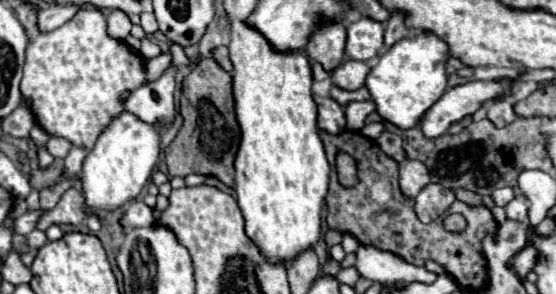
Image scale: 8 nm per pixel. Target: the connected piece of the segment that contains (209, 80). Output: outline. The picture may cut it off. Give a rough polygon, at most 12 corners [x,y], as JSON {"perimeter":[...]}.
{"perimeter":[[200,60],[184,78],[168,174],[234,186],[232,76]]}

